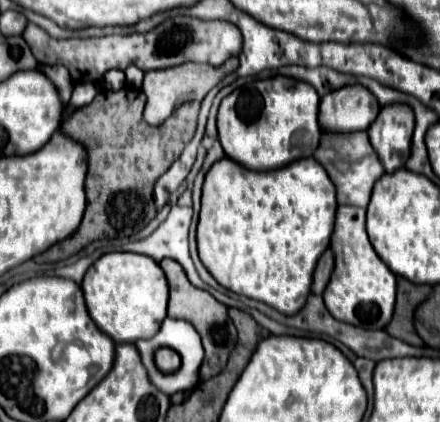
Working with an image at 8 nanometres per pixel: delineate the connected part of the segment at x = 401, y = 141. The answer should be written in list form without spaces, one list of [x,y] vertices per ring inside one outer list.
[[[405,103],[383,105],[367,133],[387,173],[401,169],[409,157],[413,135],[413,109]]]

